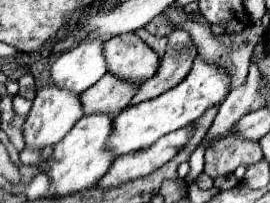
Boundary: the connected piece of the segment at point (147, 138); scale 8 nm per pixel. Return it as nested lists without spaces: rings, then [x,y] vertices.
[[[196,57],[192,71],[188,73],[188,77],[172,87],[166,93],[160,93],[154,99],[142,101],[138,105],[126,107],[112,125],[112,133],[108,137],[108,145],[106,149],[114,155],[114,157],[122,157],[128,153],[136,153],[142,149],[148,149],[152,143],[156,143],[162,135],[176,131],[180,127],[190,125],[192,121],[196,121],[196,117],[200,117],[210,105],[218,105],[224,101],[224,97],[230,93],[230,79],[228,73],[222,67],[216,65],[204,65],[204,61],[200,57]]]

